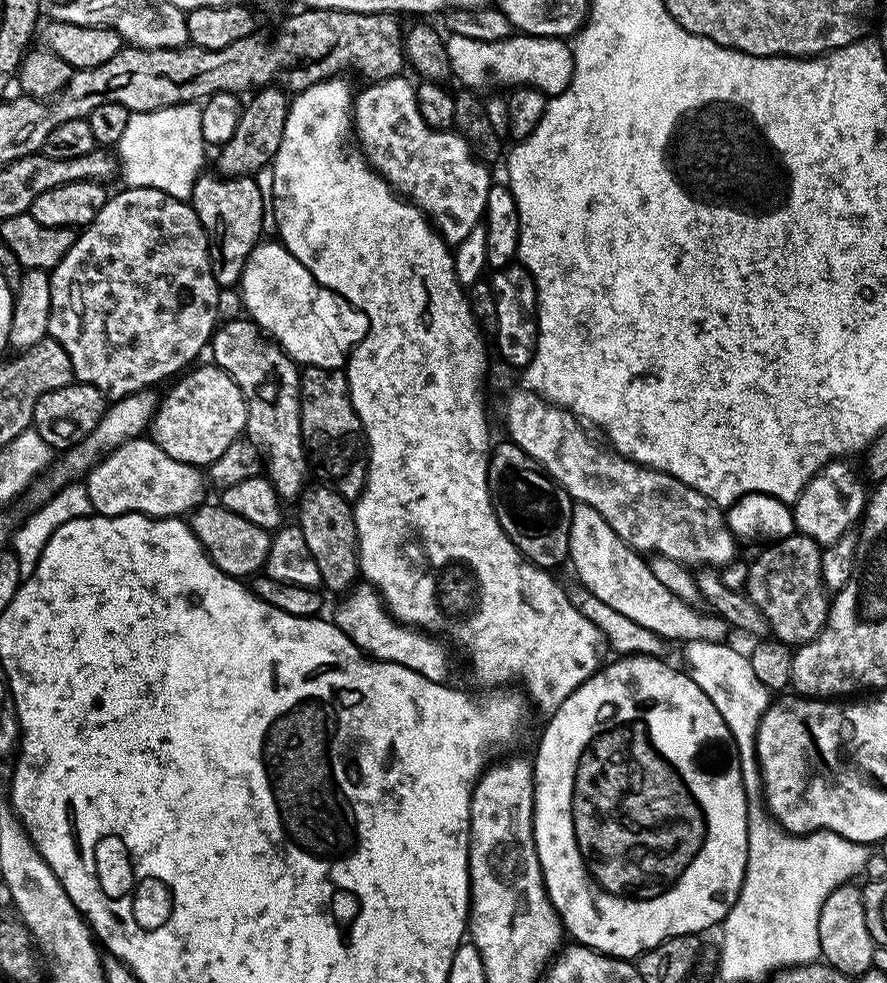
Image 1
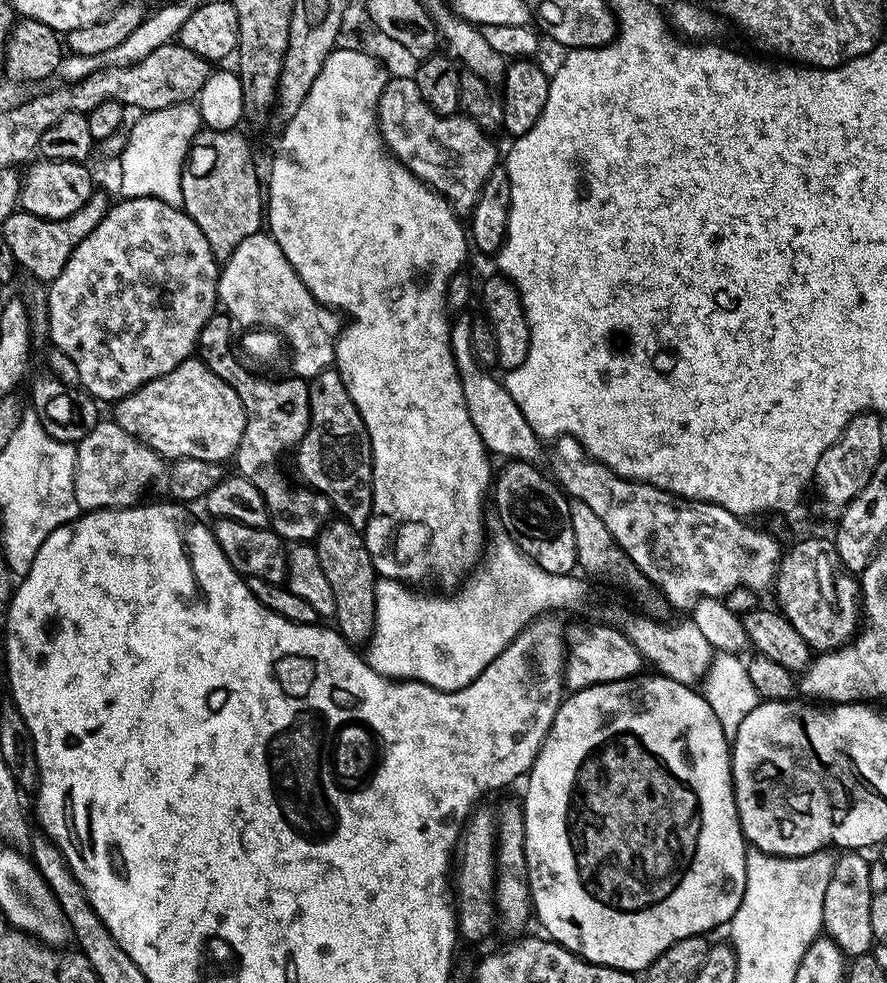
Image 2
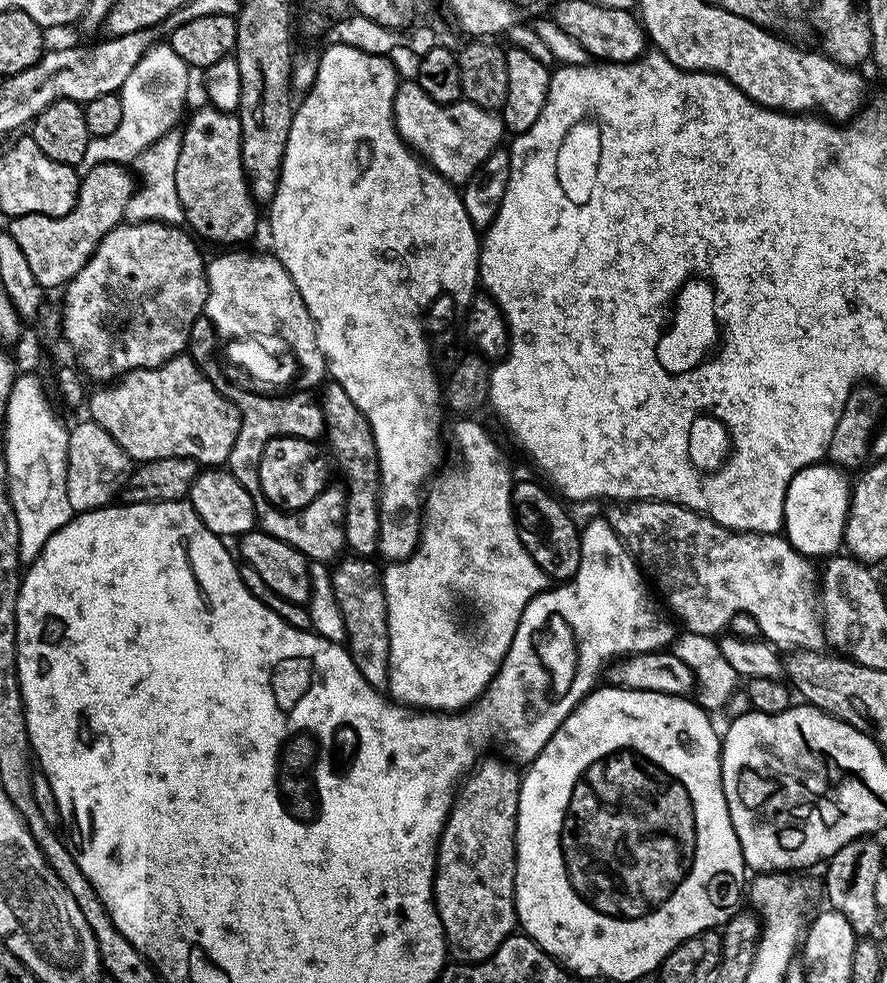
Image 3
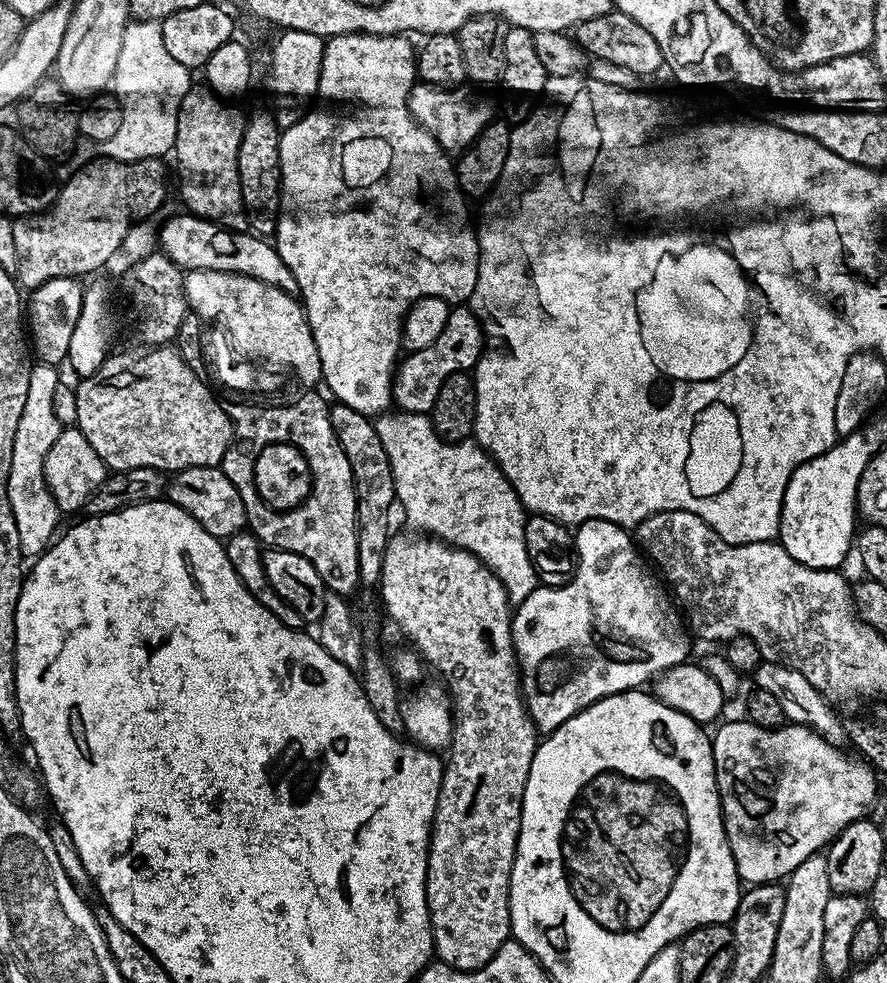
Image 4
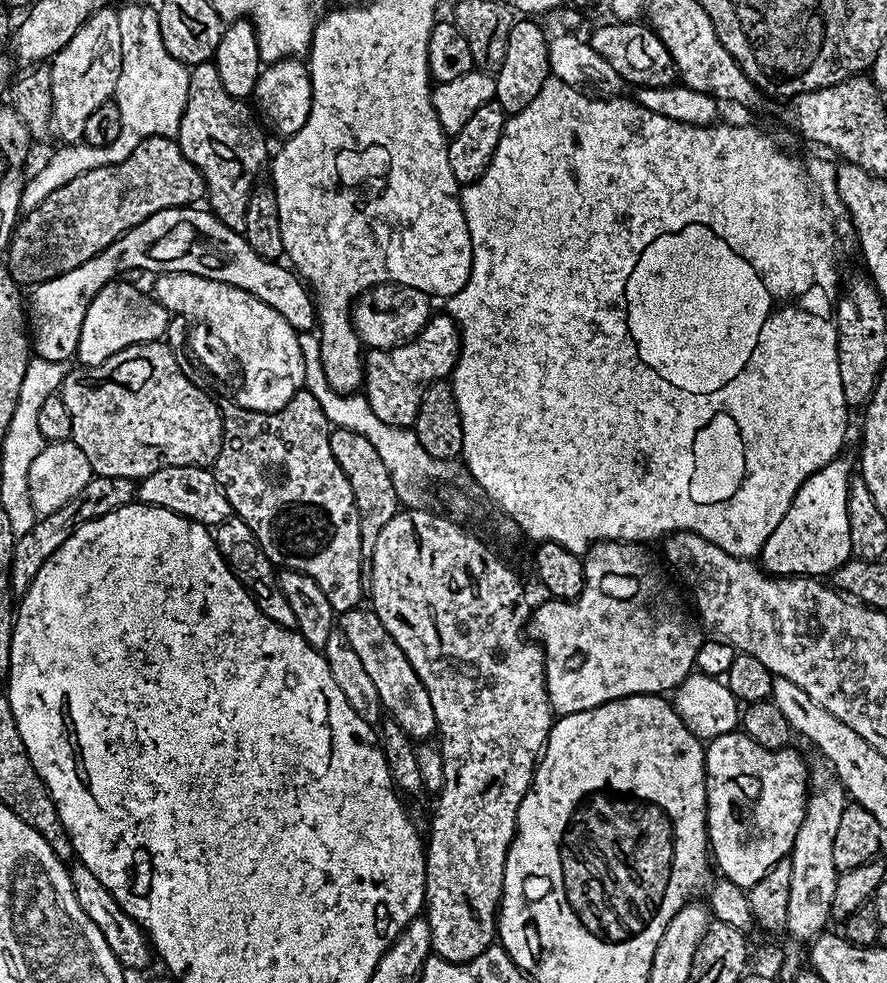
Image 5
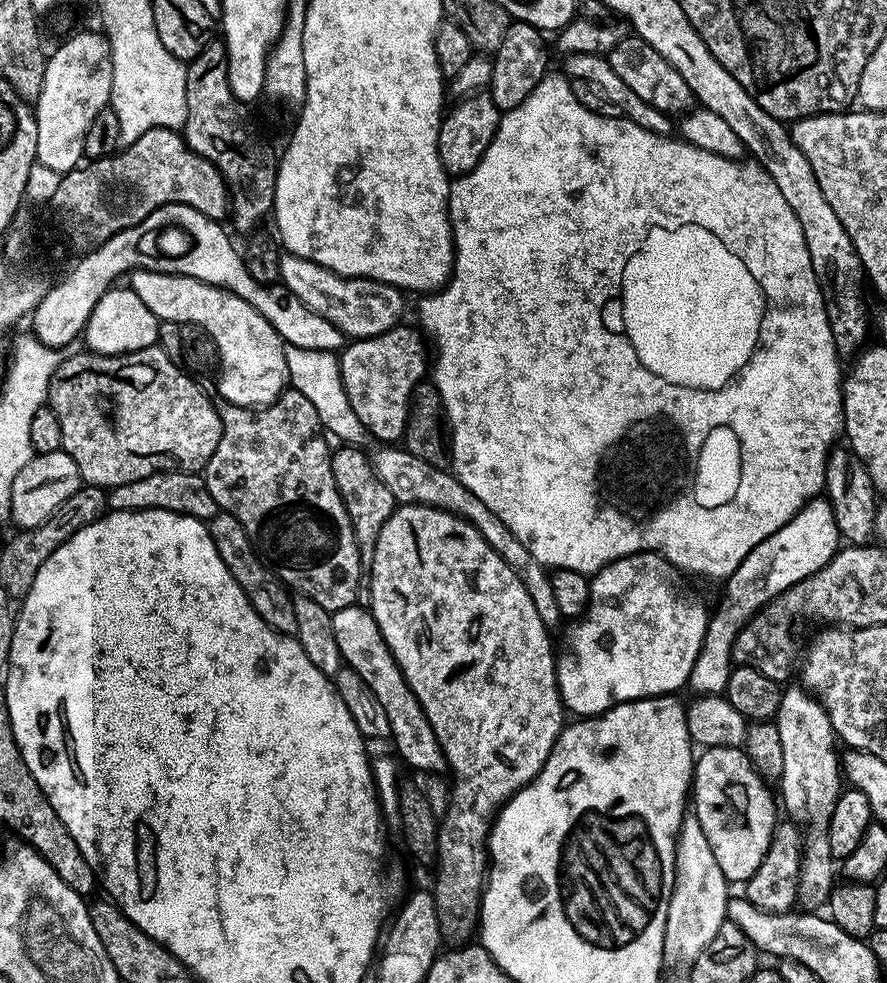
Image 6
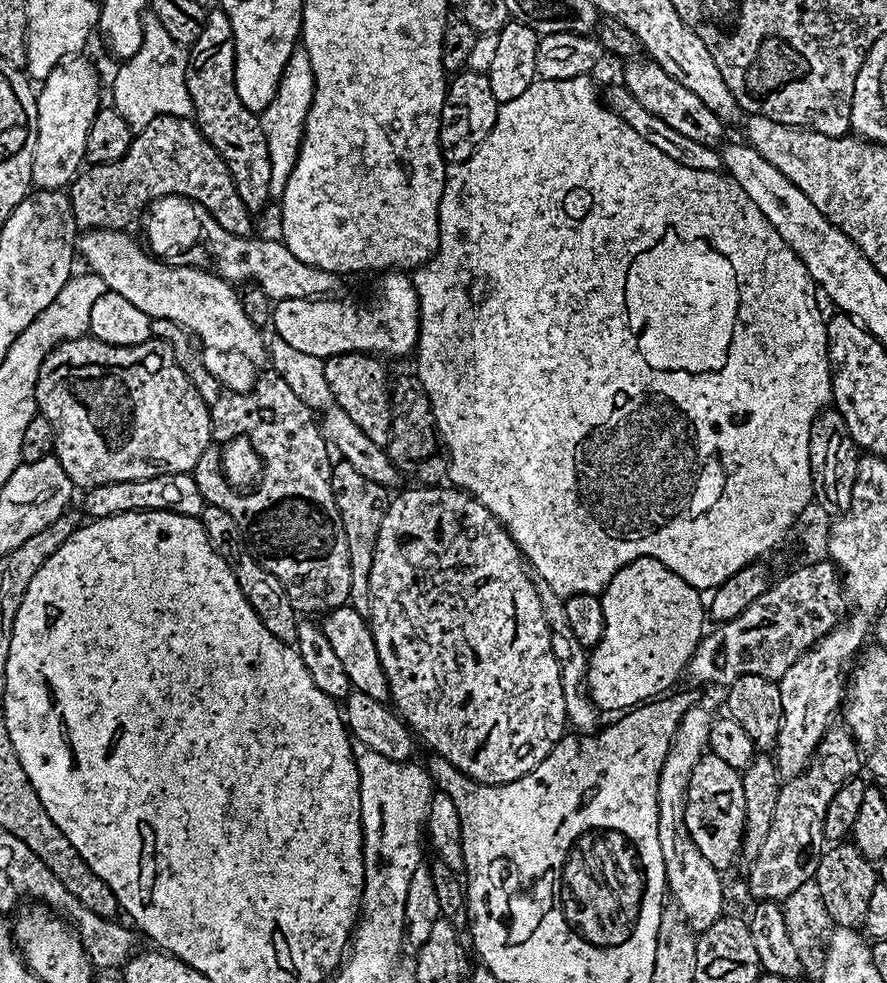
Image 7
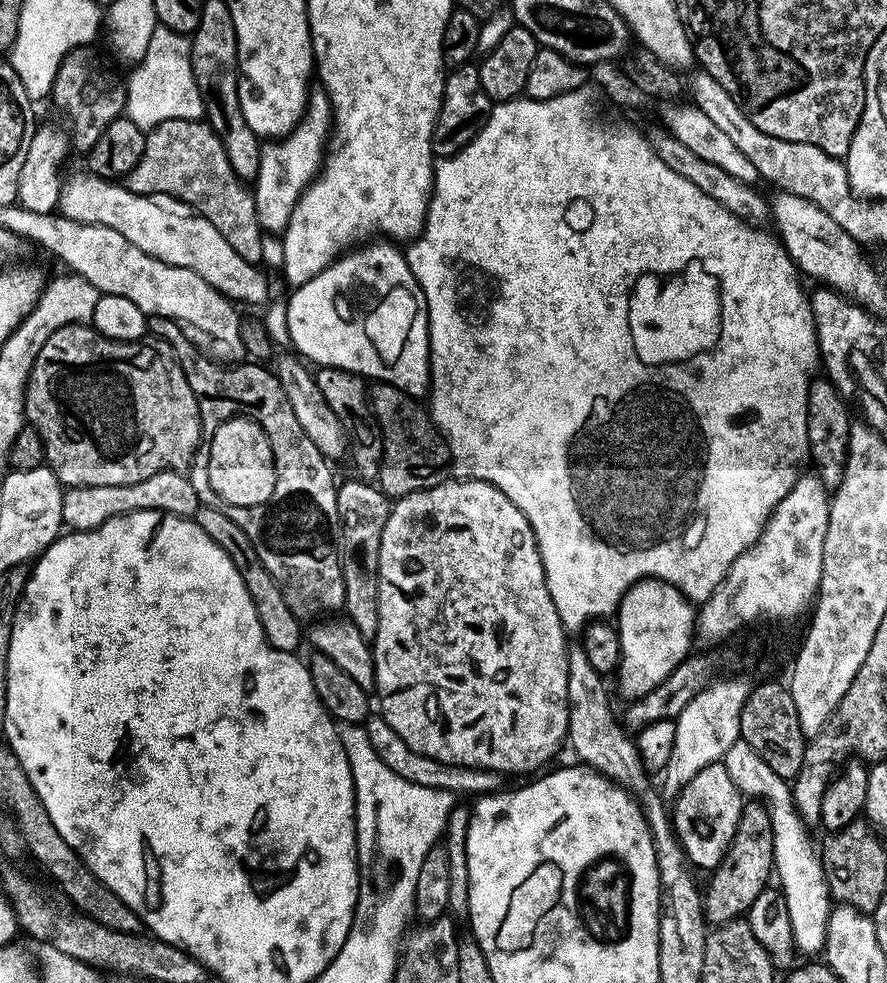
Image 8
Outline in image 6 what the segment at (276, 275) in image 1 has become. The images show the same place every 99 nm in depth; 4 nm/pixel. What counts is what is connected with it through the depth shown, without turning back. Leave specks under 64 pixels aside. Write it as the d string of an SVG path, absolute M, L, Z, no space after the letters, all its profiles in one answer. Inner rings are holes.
M145 268L135 269L130 276L130 287L142 302L146 302L150 314L154 314L159 321L169 320L181 326L187 324L197 324L200 328L208 331L208 336L213 340L214 352L224 352L224 360L236 368L236 372L228 372L228 380L224 380L224 392L219 399L226 404L237 404L243 408L259 410L272 404L289 387L288 367L286 366L286 347L284 339L242 298L238 298L232 292L227 292L224 288L215 288L201 280L195 280L189 276L175 276L165 272L151 272Z

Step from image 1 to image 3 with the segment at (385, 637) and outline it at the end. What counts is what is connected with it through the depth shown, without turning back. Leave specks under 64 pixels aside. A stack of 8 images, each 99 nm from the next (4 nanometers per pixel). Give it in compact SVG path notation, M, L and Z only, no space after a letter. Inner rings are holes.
M460 418L456 424L456 448L460 451L460 461L453 468L445 467L439 474L431 477L426 488L426 495L422 500L422 531L420 543L416 551L406 560L392 562L382 572L384 581L384 593L386 594L386 610L388 611L388 633L390 634L390 660L388 662L388 687L387 695L395 703L407 706L412 710L431 710L433 712L459 712L480 699L480 696L488 689L488 683L496 676L504 656L510 650L510 642L514 642L514 634L518 630L518 622L526 610L526 606L538 593L549 587L549 577L530 558L530 554L522 546L520 531L516 529L516 519L512 513L512 468L508 465L508 456L500 449L499 444L492 438L491 434L476 421L476 418ZM452 596L461 596L464 600L472 603L474 611L480 615L480 629L467 636L460 632L456 620L452 617Z

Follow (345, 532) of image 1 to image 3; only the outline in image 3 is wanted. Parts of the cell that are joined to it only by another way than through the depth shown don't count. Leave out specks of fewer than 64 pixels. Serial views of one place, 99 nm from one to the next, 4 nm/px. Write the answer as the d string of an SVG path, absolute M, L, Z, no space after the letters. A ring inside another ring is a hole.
M348 554L335 565L337 568L331 569L331 574L334 598L338 598L338 610L342 610L342 622L346 626L344 639L350 658L370 687L384 690L388 687L390 634L384 581L381 569L376 569L376 562L372 558Z

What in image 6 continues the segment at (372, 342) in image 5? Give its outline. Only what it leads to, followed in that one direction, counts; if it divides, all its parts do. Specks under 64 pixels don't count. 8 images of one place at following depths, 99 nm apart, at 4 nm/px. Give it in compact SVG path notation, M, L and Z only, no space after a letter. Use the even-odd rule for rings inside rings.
M301 256L280 257L279 283L289 288L310 310L330 322L345 337L361 340L380 336L397 327L404 316L404 296L401 289L381 280L365 280L359 276L339 276L334 270Z

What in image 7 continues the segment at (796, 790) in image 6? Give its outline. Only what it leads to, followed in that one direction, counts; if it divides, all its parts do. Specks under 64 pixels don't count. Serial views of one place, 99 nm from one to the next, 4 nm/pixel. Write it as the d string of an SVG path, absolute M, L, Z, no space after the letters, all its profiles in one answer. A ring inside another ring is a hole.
M856 618L847 620L845 619L843 622L837 624L833 632L828 632L809 652L802 654L798 658L798 662L794 662L794 666L790 666L790 670L786 670L786 674L778 682L780 693L782 694L784 721L776 739L774 759L781 777L791 778L793 776L801 776L803 772L807 771L813 757L816 755L817 746L820 745L822 738L830 730L831 724L828 723L831 722L832 715L835 712L837 715L838 709L841 707L846 695L846 673L853 667L858 653L865 647L866 641L864 639L867 636L869 639L870 636L869 621L867 624L866 621Z

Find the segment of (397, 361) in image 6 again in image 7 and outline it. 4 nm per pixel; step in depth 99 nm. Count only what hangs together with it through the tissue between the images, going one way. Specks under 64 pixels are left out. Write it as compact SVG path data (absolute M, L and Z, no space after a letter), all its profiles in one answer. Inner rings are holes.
M347 352L337 356L329 356L324 360L324 377L330 386L330 394L335 407L348 416L349 425L362 434L372 444L387 445L388 437L392 434L392 398L390 395L390 379L384 369L385 361L366 352Z

